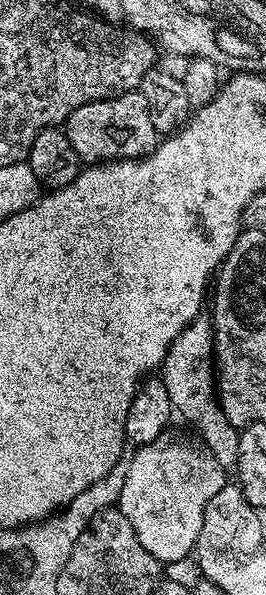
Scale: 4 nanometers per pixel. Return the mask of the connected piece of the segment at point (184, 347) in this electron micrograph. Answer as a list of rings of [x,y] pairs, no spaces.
[[[206,316],[198,317],[175,338],[174,344],[167,350],[160,377],[170,396],[173,411],[200,432],[203,447],[214,456],[219,466],[225,472],[232,472],[236,469],[240,455],[239,431],[229,424],[225,413],[220,410],[216,395],[216,376],[210,365],[214,351],[211,319]]]

